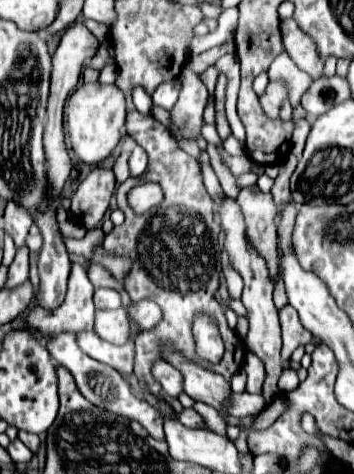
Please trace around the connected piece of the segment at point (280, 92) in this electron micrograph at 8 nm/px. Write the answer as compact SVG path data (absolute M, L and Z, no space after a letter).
M270 83L266 93L260 97L260 103L262 103L266 115L274 119L274 117L278 117L278 111L280 111L280 105L284 99L288 99L286 87L282 83Z

